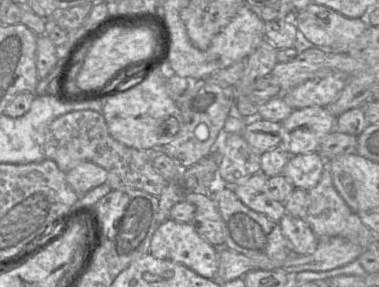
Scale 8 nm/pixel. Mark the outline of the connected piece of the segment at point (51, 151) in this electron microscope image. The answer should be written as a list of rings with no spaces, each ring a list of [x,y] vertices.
[[[93,110],[72,111],[54,119],[45,135],[44,155],[46,159],[53,160],[63,172],[87,161],[103,167],[108,172],[106,183],[112,190],[142,190],[159,197],[168,185],[168,181],[153,166],[153,154],[128,147],[114,139],[109,133],[103,114]]]

